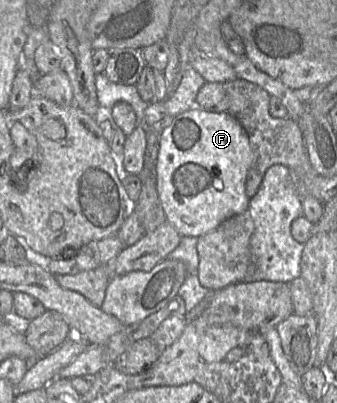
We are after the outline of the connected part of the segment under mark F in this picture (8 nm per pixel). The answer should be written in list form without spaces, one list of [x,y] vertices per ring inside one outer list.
[[[194,106],[192,109],[177,115],[173,121],[165,127],[159,135],[159,151],[156,162],[156,186],[165,212],[167,221],[183,236],[200,237],[215,230],[227,219],[246,212],[249,208],[250,199],[246,195],[246,177],[253,161],[253,152],[249,138],[241,124],[228,112],[209,112]]]

